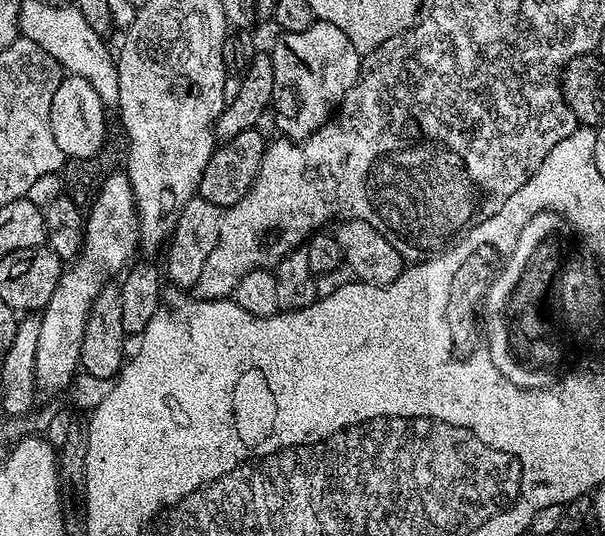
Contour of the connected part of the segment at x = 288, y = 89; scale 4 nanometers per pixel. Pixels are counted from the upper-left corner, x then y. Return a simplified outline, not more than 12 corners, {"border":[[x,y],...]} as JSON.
{"border":[[317,20],[270,49],[276,125],[305,141],[356,85],[362,54]]}

